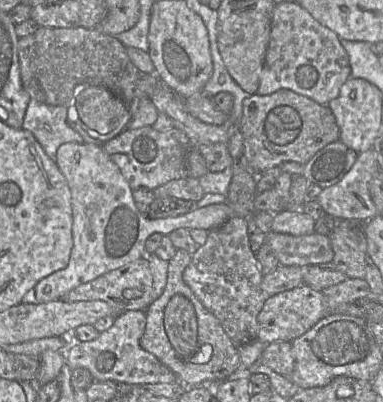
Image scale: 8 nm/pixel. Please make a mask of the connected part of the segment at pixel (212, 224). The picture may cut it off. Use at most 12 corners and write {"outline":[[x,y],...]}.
{"outline":[[64,143],[71,191],[68,265],[36,284],[34,303],[143,257],[153,233],[210,231],[217,203],[148,218],[101,145]]}

